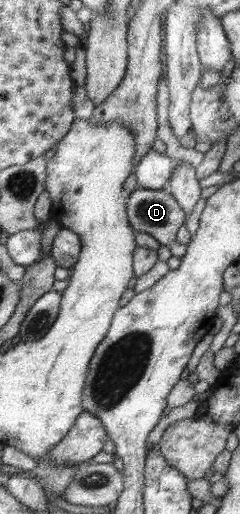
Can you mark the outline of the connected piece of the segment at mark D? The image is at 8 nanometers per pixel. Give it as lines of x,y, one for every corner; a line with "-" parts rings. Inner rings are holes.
136,188
129,198
129,219
134,230
153,236
162,246
168,246
172,256
182,258
187,246
176,241
185,212
167,188
148,190

